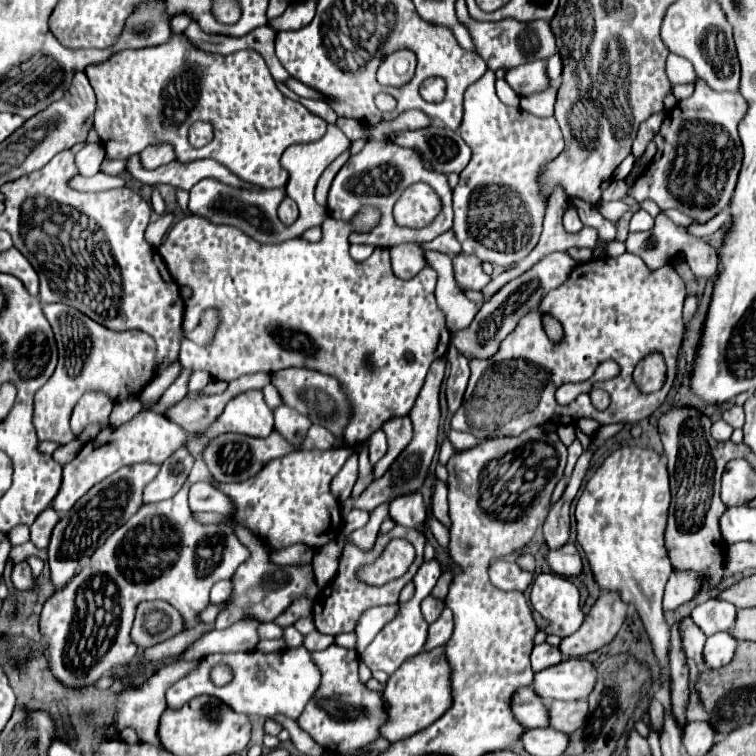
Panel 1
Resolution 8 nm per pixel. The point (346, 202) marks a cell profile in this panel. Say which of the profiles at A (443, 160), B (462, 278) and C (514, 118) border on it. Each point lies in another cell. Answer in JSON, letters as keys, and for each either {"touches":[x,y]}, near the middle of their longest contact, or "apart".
{"A":{"touches":[419,156]},"B":"apart","C":{"touches":[452,208]}}

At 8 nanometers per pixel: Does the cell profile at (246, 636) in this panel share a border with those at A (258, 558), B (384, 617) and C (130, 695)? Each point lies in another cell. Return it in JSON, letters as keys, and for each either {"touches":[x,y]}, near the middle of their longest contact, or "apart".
{"A":{"touches":[239,619]},"B":"apart","C":{"touches":[189,660]}}

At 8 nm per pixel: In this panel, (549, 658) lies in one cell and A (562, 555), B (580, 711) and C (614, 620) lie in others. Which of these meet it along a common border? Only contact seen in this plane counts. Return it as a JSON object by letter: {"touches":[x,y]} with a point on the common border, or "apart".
{"A":"apart","B":"apart","C":{"touches":[560,652]}}

